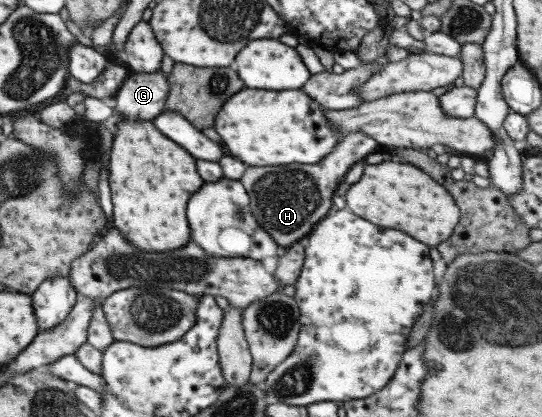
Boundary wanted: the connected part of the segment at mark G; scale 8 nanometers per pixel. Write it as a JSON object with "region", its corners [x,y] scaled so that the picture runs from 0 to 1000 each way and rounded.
{"region":[[[292,165],[282,175],[238,173],[212,221],[212,264],[220,285],[279,290],[304,264],[312,201]]]}

